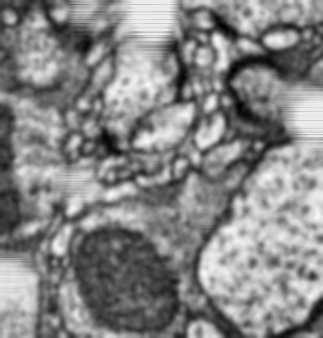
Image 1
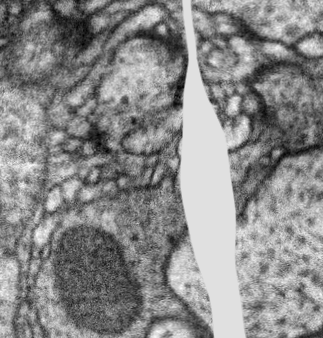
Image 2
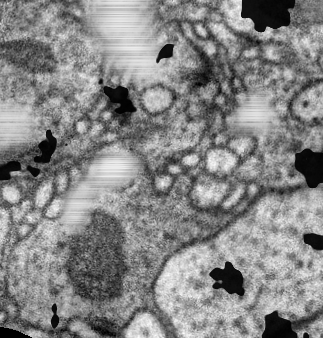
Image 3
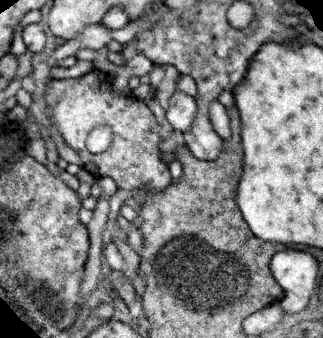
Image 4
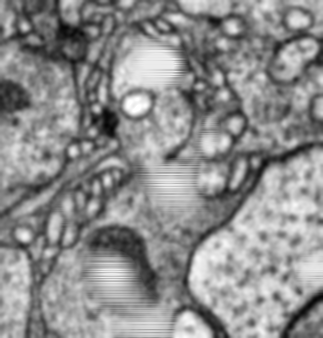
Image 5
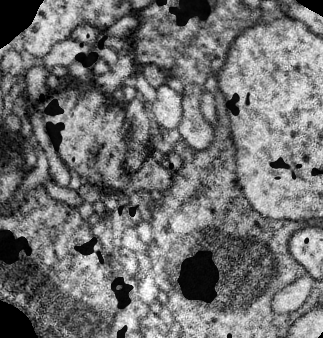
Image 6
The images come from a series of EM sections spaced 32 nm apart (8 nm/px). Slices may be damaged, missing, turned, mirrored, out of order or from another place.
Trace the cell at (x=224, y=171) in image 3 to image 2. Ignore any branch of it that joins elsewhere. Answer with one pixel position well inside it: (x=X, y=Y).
(x=236, y=132)

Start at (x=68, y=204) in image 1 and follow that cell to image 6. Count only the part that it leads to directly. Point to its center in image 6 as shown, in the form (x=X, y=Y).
(x=129, y=257)

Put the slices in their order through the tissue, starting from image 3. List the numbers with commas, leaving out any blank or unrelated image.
3, 5, 4, 6, 2, 1

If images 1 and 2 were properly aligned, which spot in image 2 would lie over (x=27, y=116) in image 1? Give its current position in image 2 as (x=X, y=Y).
(x=6, y=108)

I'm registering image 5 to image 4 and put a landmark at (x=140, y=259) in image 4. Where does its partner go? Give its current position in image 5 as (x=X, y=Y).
(x=85, y=221)

